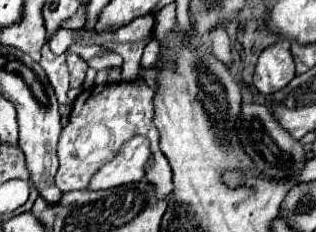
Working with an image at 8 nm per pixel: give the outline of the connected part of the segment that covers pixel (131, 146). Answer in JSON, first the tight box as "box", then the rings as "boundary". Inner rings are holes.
{"box":[89,137,151,191],"boundary":[[[133,137],[127,143],[121,145],[117,151],[115,159],[105,163],[89,181],[89,189],[99,191],[99,189],[113,189],[129,183],[137,183],[143,179],[143,167],[147,159],[151,157],[149,153],[149,143],[143,137]]]}

